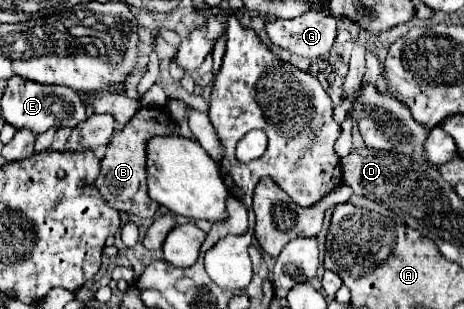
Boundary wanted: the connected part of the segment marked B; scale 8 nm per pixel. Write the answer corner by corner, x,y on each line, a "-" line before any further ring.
144,107
124,125
124,129
112,135
106,147
106,155
102,159
100,177
96,179
96,187
104,193
104,199
108,201
108,205
112,205
118,211
138,215
142,219
154,217
158,203
150,199
148,187
146,187
146,159
148,159
146,147
148,147
148,139
162,137
162,135
174,135
174,133
178,133
178,125
176,121
170,119
170,115
164,109

